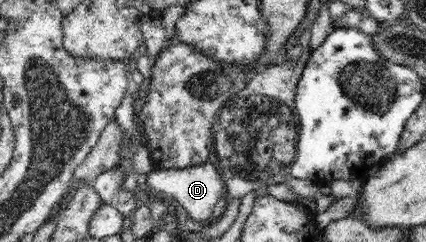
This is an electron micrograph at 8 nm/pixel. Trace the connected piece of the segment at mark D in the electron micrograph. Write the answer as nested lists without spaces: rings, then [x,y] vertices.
[[[206,162],[184,169],[156,169],[150,171],[146,187],[151,187],[161,196],[172,196],[186,211],[192,220],[201,225],[209,224],[214,219],[214,208],[218,201],[226,196],[226,188],[216,164]]]

